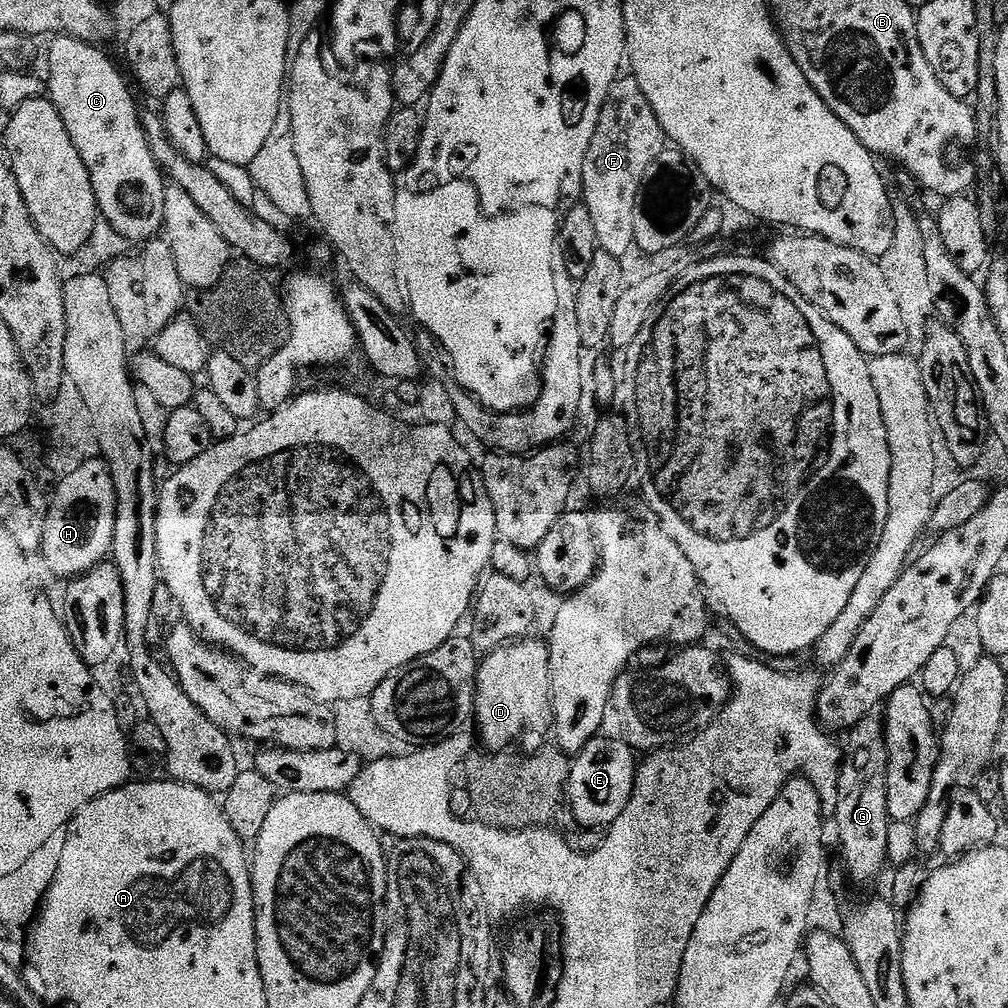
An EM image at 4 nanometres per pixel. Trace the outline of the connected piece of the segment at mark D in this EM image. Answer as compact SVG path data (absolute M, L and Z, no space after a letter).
M525 638L517 640L515 644L506 644L502 648L497 648L495 652L489 652L479 661L476 670L476 703L474 705L474 725L480 731L478 740L481 745L502 745L505 741L510 739L517 739L522 732L523 728L528 728L531 724L536 724L539 720L547 721L552 714L552 694L550 691L550 681L548 678L548 645L543 639L532 640L533 638Z

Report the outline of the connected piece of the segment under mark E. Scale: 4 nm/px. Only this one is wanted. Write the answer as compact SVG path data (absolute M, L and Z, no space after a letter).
M601 734L586 745L571 761L572 772L566 789L567 807L572 807L572 816L581 824L581 829L607 829L626 810L636 785L638 756L623 739L611 740Z

